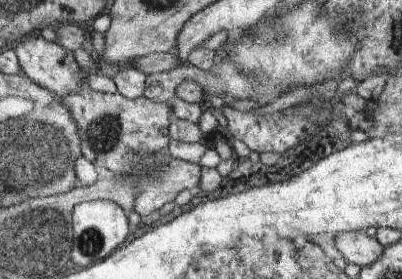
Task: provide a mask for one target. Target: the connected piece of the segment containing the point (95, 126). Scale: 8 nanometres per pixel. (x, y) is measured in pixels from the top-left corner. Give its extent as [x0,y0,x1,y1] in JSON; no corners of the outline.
[61,89,173,175]

